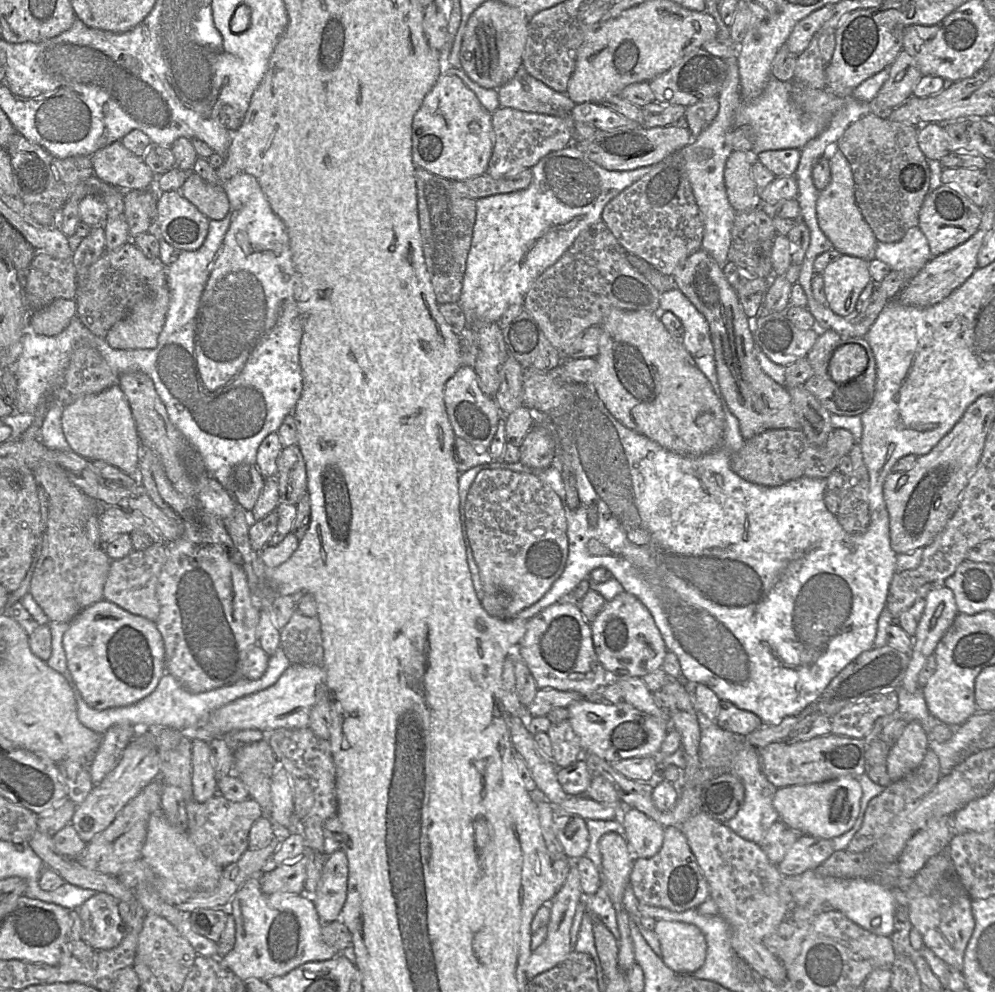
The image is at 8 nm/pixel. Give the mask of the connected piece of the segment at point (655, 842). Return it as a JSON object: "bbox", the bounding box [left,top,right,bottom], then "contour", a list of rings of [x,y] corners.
{"bbox":[620,807,664,859],"contour":[[[623,807],[620,819],[629,852],[635,859],[650,858],[659,851],[663,843],[664,827],[635,808]]]}

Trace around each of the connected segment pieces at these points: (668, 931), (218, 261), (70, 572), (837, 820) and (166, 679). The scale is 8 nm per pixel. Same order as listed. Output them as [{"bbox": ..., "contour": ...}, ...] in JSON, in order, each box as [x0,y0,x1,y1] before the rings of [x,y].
[{"bbox":[654,920,707,975],"contour":[[[659,920],[654,932],[660,942],[661,958],[668,968],[677,974],[688,975],[702,967],[707,954],[707,941],[697,926]]]},{"bbox":[1,173,303,487],"contour":[[[239,173],[223,181],[224,192],[229,202],[229,211],[222,220],[209,221],[208,233],[200,248],[194,251],[180,251],[169,266],[166,267],[166,279],[169,290],[169,305],[165,316],[163,329],[158,342],[153,349],[117,350],[110,347],[104,338],[94,335],[79,320],[73,317],[68,326],[56,336],[43,336],[26,329],[22,337],[22,351],[16,361],[14,375],[17,383],[17,395],[11,404],[16,412],[1,419],[11,428],[9,440],[17,440],[34,421],[34,412],[47,389],[54,383],[61,387],[63,377],[68,368],[70,356],[76,343],[88,343],[95,348],[117,375],[131,372],[141,372],[148,375],[153,381],[155,390],[164,404],[171,422],[185,436],[188,442],[196,449],[211,477],[216,479],[222,487],[226,486],[228,477],[234,466],[241,463],[256,464],[256,456],[261,442],[271,433],[277,433],[285,417],[292,414],[302,392],[303,376],[300,366],[300,343],[303,336],[302,318],[298,307],[299,295],[302,294],[301,274],[295,269],[287,229],[282,220],[272,211],[258,181],[250,174]]]},{"bbox":[29,464,111,622],"contour":[[[40,464],[33,469],[33,476],[37,484],[38,499],[41,508],[41,515],[44,522],[44,533],[41,537],[41,552],[35,566],[32,579],[30,582],[29,593],[32,595],[36,603],[41,607],[44,613],[48,616],[51,622],[71,622],[74,620],[82,611],[92,606],[93,604],[103,600],[104,585],[107,580],[111,561],[104,551],[103,547],[94,545],[87,534],[87,522],[92,514],[97,513],[97,501],[90,496],[84,494],[80,489],[74,486],[65,476],[63,471],[58,468],[55,464]]]},{"bbox":[773,777,861,839],"contour":[[[840,777],[833,780],[777,789],[773,796],[773,807],[779,820],[801,835],[833,839],[849,831],[860,811],[861,785],[857,778]]]},{"bbox":[73,647,291,735],"contour":[[[279,647],[269,657],[267,669],[260,679],[249,680],[242,678],[231,686],[198,694],[188,692],[172,675],[165,673],[157,688],[149,696],[129,706],[105,710],[90,708],[83,700],[79,690],[73,689],[77,704],[77,716],[82,725],[100,735],[103,735],[112,726],[123,723],[130,724],[136,728],[197,729],[207,722],[209,716],[215,710],[239,698],[262,691],[274,685],[290,665],[291,663],[283,649]]]}]

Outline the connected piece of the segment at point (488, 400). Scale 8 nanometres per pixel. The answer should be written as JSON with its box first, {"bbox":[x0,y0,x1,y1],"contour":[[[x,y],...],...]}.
{"bbox":[444,365,503,451],"contour":[[[462,365],[446,382],[444,403],[455,436],[463,438],[480,451],[488,451],[503,415],[496,404],[495,397],[487,396],[480,389],[474,367]]]}

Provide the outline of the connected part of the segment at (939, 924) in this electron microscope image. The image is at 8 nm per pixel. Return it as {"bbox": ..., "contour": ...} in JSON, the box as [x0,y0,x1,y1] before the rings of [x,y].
{"bbox":[905,847,975,971],"contour":[[[948,847],[932,856],[915,875],[905,890],[905,905],[912,927],[921,934],[924,946],[949,965],[962,971],[964,952],[973,933],[975,919],[972,913],[972,899],[959,878]]]}

